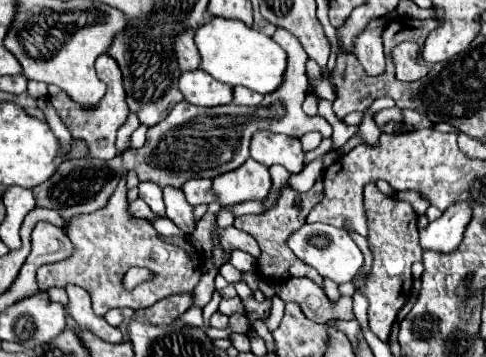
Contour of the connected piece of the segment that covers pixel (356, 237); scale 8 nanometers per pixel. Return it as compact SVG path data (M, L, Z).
M347 229L347 233L353 237L353 241L359 245L359 249L363 251L363 255L365 255L365 265L363 265L363 269L367 271L367 267L371 265L371 251L369 251L369 247L367 247L367 239L363 237L363 235L359 235L359 233L355 233L353 229Z

